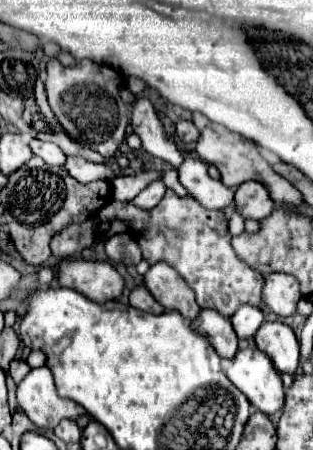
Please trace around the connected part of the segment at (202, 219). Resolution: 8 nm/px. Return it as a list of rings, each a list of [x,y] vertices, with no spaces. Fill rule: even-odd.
[[[167,189],[159,205],[153,209],[141,209],[133,203],[109,201],[91,219],[85,219],[85,223],[69,223],[69,227],[63,227],[51,239],[53,255],[65,259],[89,249],[95,241],[95,225],[103,221],[111,223],[115,219],[123,221],[129,227],[131,235],[143,251],[145,261],[149,261],[151,265],[165,261],[179,271],[187,285],[197,293],[197,303],[201,309],[215,309],[221,315],[231,317],[237,311],[237,307],[249,303],[265,311],[265,307],[261,307],[263,275],[253,271],[249,265],[235,257],[225,213],[209,211],[201,207],[191,195],[179,197],[173,189]]]

